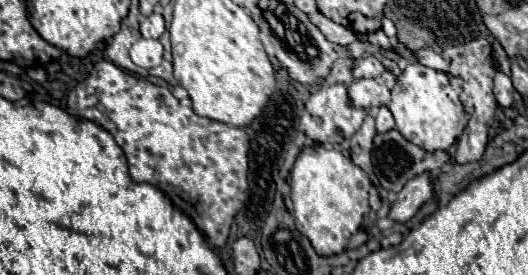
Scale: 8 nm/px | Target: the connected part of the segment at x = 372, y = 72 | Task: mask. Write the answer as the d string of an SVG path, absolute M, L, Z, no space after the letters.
M365 56L359 62L355 62L355 66L353 66L355 78L375 78L375 76L381 76L383 70L385 70L383 62L375 56Z

